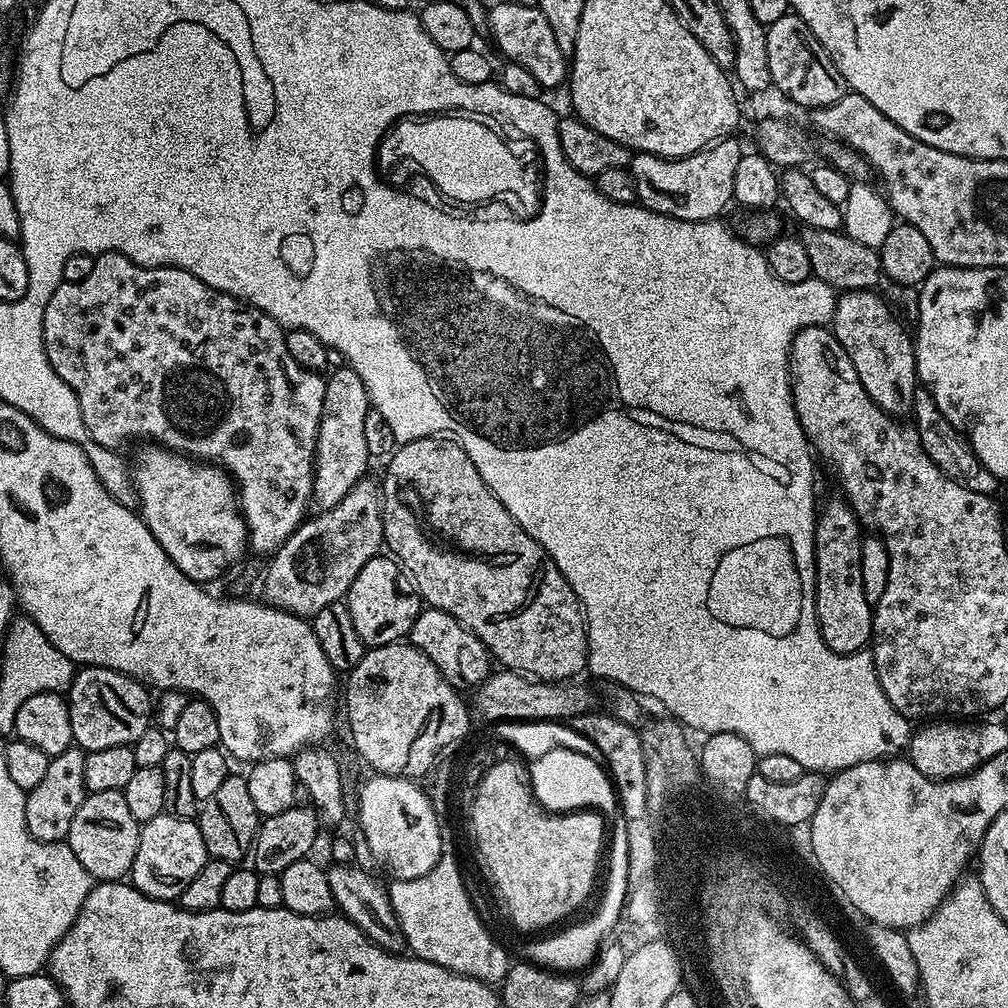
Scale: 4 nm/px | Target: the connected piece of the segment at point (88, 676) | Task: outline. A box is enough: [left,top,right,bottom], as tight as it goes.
[66,665,152,753]

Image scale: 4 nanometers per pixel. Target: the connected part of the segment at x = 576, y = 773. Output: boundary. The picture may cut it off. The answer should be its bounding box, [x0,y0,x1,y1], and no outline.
[531,748,616,814]

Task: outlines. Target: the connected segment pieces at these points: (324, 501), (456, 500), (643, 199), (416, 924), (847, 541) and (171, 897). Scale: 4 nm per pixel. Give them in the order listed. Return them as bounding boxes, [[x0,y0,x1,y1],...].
[[312,366,370,512],[382,435,588,682],[630,138,742,220],[387,854,510,986],[814,498,874,656],[130,814,209,902]]

